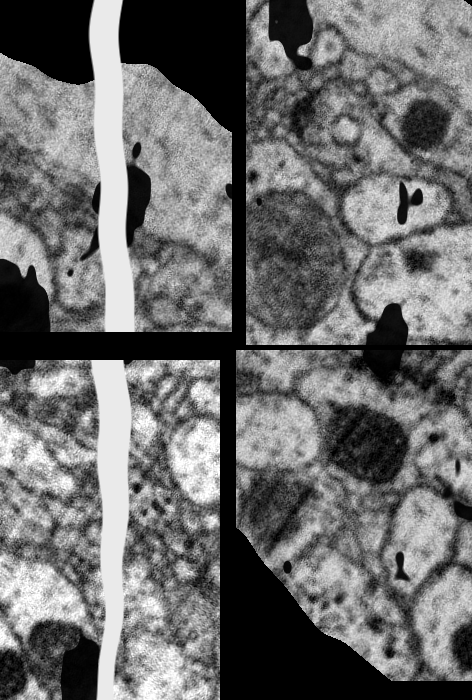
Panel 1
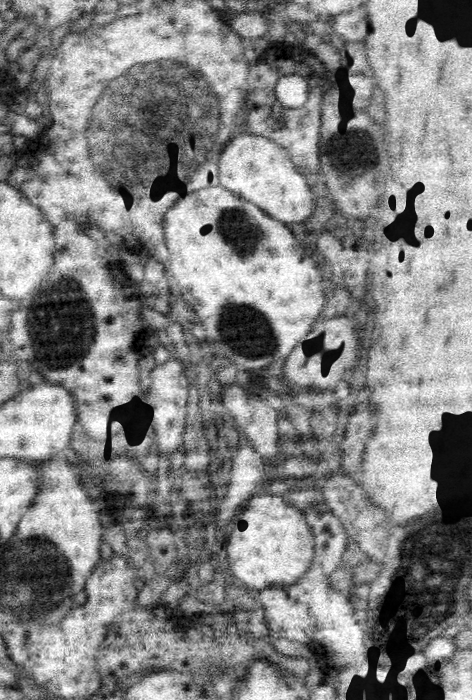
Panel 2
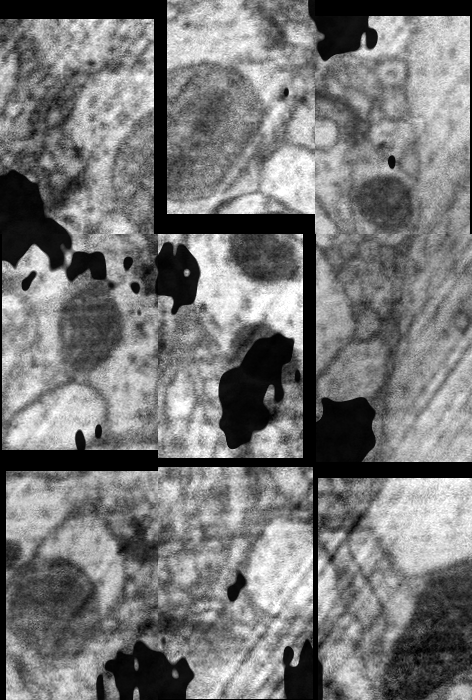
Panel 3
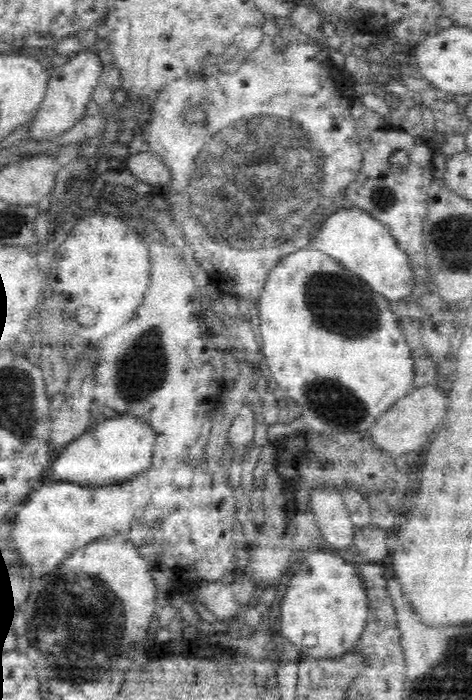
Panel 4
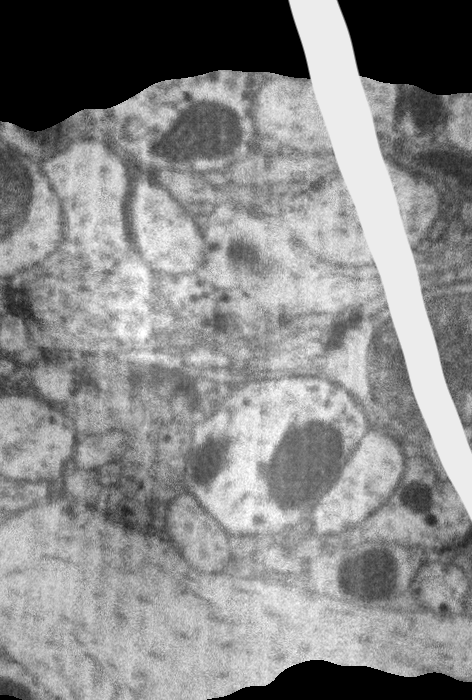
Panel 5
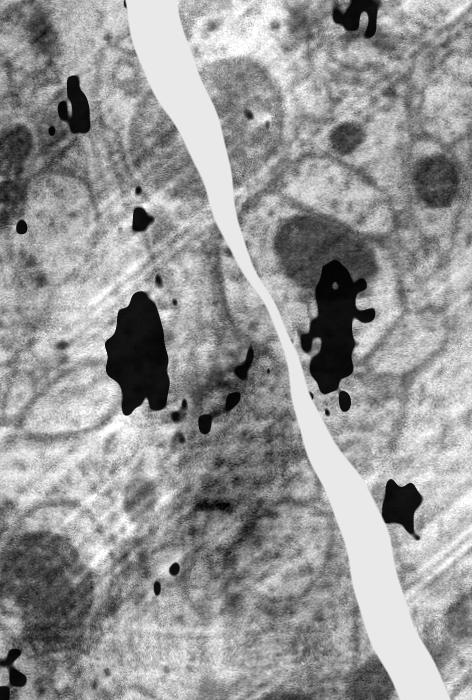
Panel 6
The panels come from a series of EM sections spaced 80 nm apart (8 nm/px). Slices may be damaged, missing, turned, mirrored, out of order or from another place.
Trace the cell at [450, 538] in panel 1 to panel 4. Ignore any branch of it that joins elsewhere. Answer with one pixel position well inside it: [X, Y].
[114, 450]

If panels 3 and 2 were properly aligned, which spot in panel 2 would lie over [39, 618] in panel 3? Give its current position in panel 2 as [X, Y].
[18, 594]

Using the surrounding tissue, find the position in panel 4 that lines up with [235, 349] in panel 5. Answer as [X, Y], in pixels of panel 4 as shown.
[234, 380]

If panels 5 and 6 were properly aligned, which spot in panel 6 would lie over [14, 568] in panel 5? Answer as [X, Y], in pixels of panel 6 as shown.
[454, 538]

